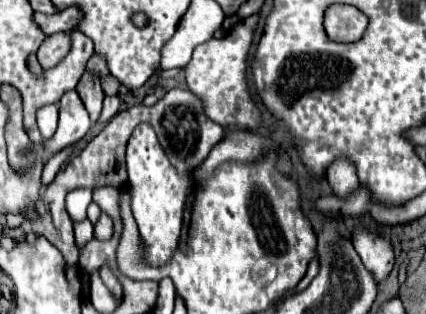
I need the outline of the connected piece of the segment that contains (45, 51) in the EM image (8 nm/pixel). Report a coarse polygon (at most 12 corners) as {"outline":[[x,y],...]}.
{"outline":[[50,35],[38,61],[50,69],[68,53],[68,35]]}

